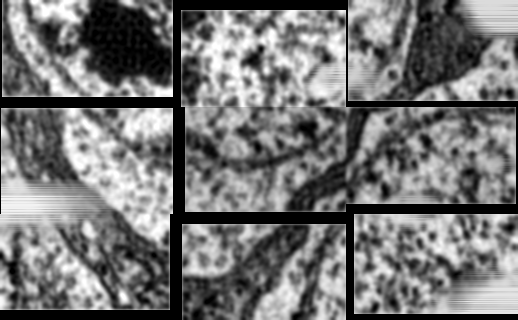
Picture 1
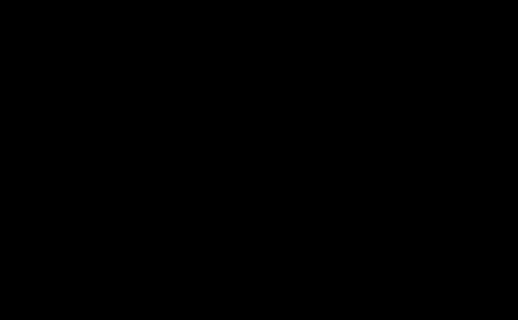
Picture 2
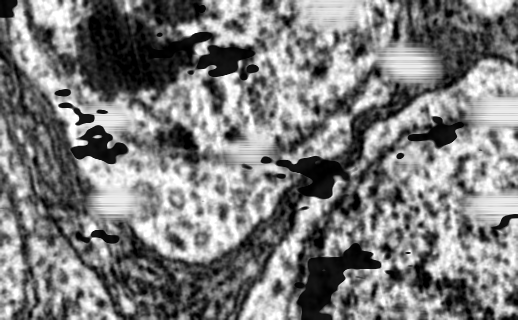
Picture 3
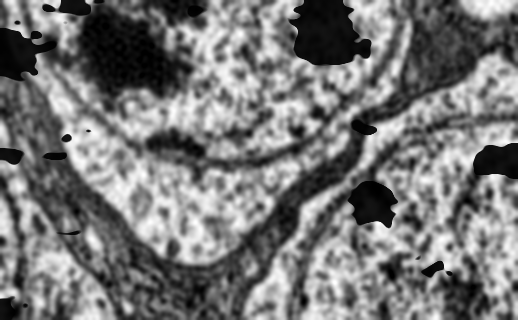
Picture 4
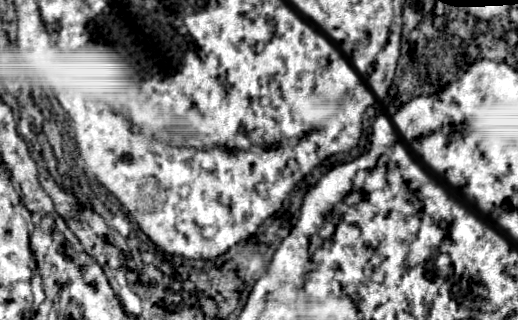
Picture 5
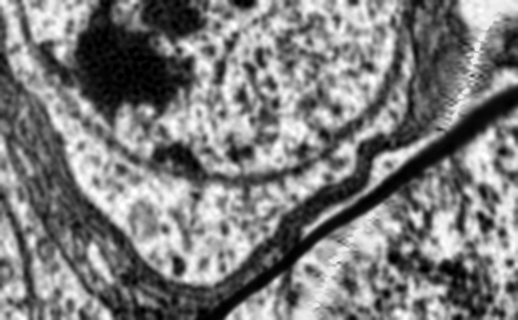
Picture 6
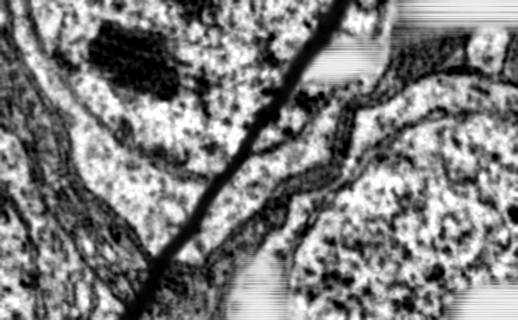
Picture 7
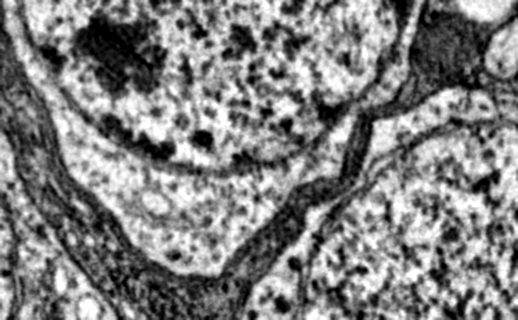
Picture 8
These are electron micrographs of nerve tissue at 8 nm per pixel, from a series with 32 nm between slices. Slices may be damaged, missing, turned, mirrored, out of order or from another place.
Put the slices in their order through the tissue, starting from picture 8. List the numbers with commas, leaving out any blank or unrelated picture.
8, 7, 1, 4, 6, 3, 5

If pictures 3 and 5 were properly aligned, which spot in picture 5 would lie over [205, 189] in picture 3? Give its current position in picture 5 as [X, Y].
[213, 183]

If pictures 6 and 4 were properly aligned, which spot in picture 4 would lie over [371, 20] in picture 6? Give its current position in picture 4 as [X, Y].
[371, 5]

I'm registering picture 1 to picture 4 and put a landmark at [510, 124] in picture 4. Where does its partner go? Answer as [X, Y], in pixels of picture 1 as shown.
[508, 114]

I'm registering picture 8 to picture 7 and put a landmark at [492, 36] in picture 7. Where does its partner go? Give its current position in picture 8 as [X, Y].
[507, 46]

